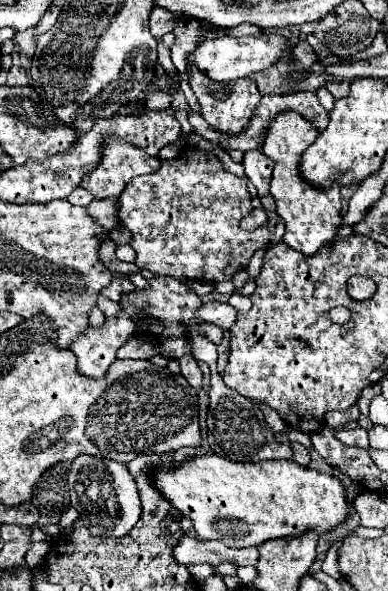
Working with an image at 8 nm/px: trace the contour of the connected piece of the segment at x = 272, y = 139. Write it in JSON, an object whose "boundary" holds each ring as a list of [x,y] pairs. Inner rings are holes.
{"boundary":[[[286,110],[272,118],[270,126],[266,128],[266,138],[262,146],[262,152],[276,162],[270,190],[276,200],[276,212],[286,224],[284,242],[290,248],[300,250],[302,254],[314,254],[318,248],[322,248],[322,244],[332,242],[336,238],[338,226],[342,224],[340,186],[332,184],[330,190],[318,188],[306,182],[304,176],[300,174],[300,158],[304,150],[318,138],[318,134],[320,130],[310,120],[306,120],[294,110]]]}

